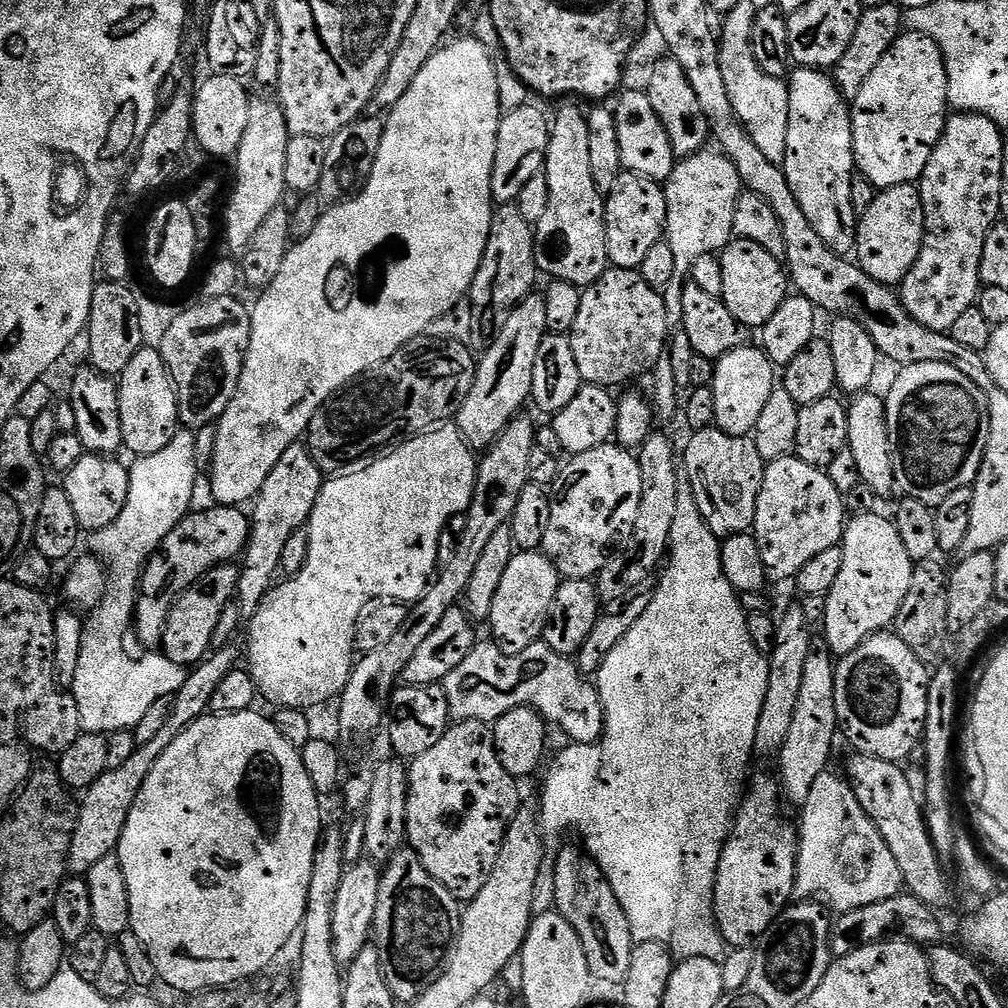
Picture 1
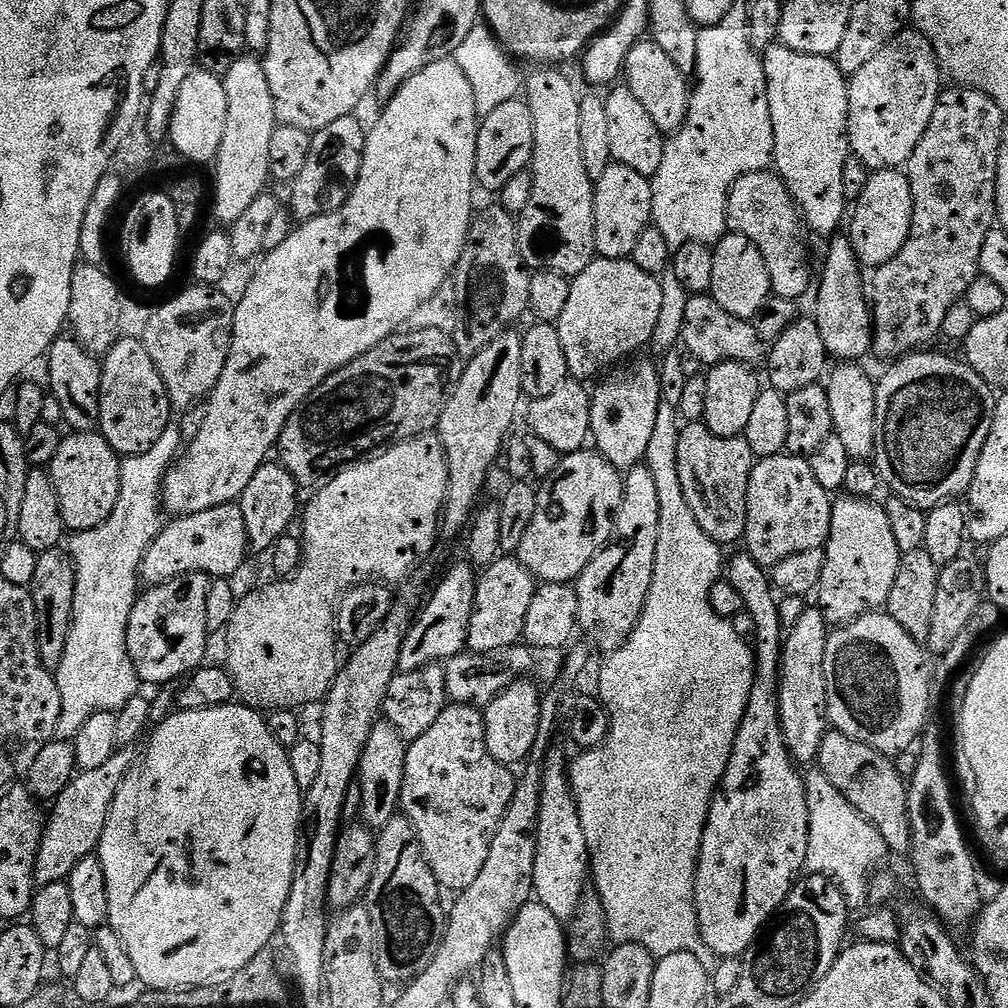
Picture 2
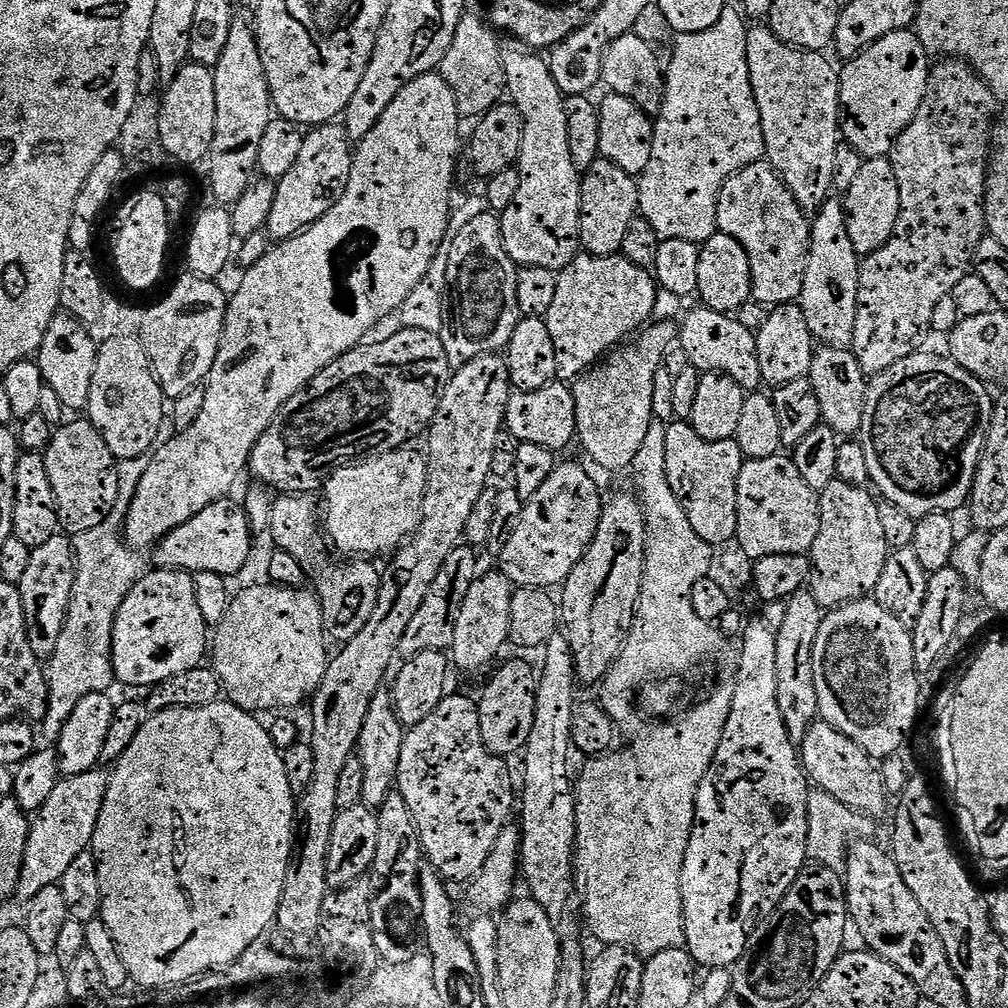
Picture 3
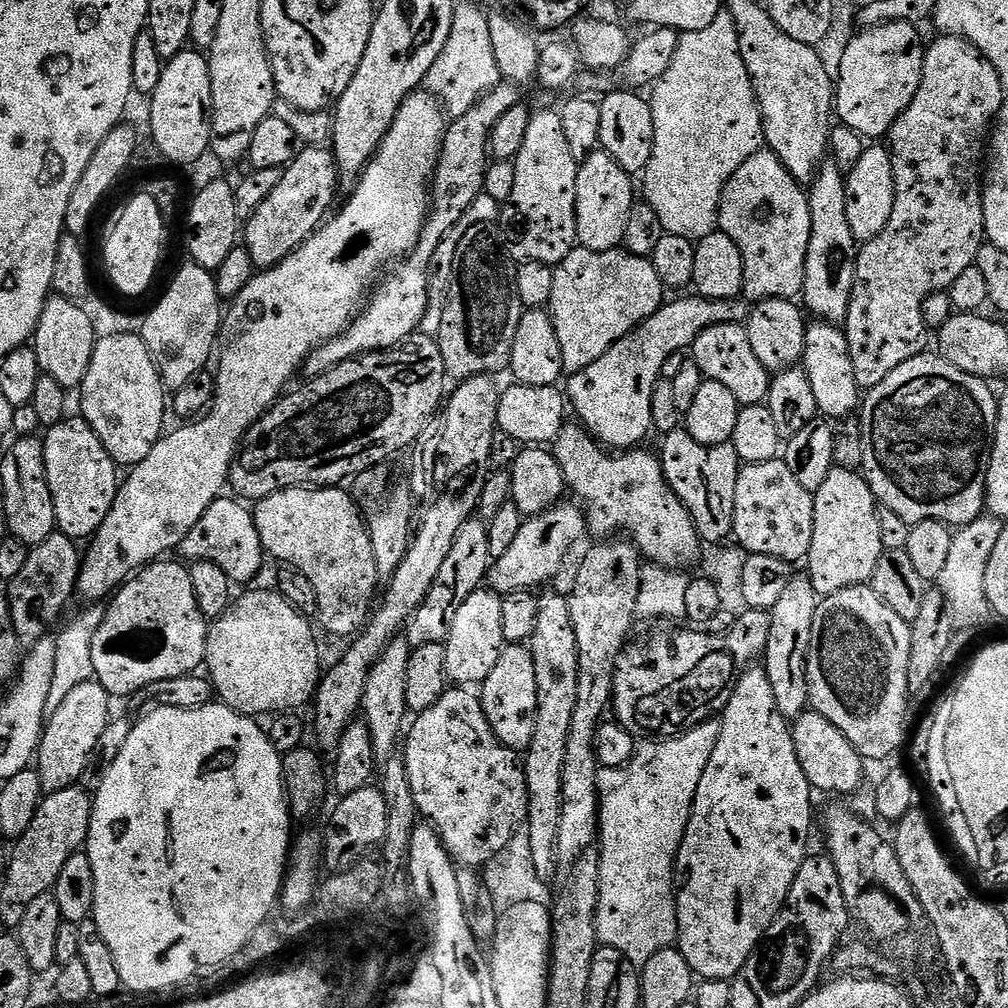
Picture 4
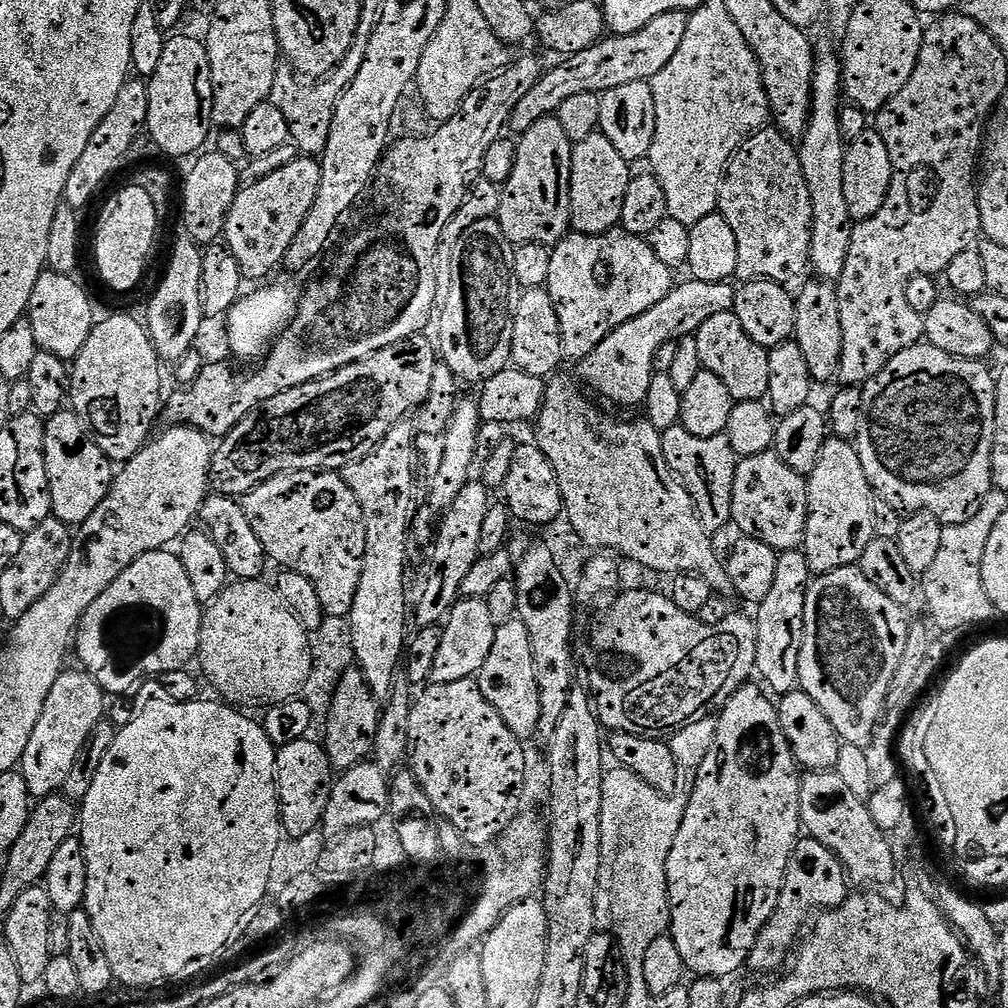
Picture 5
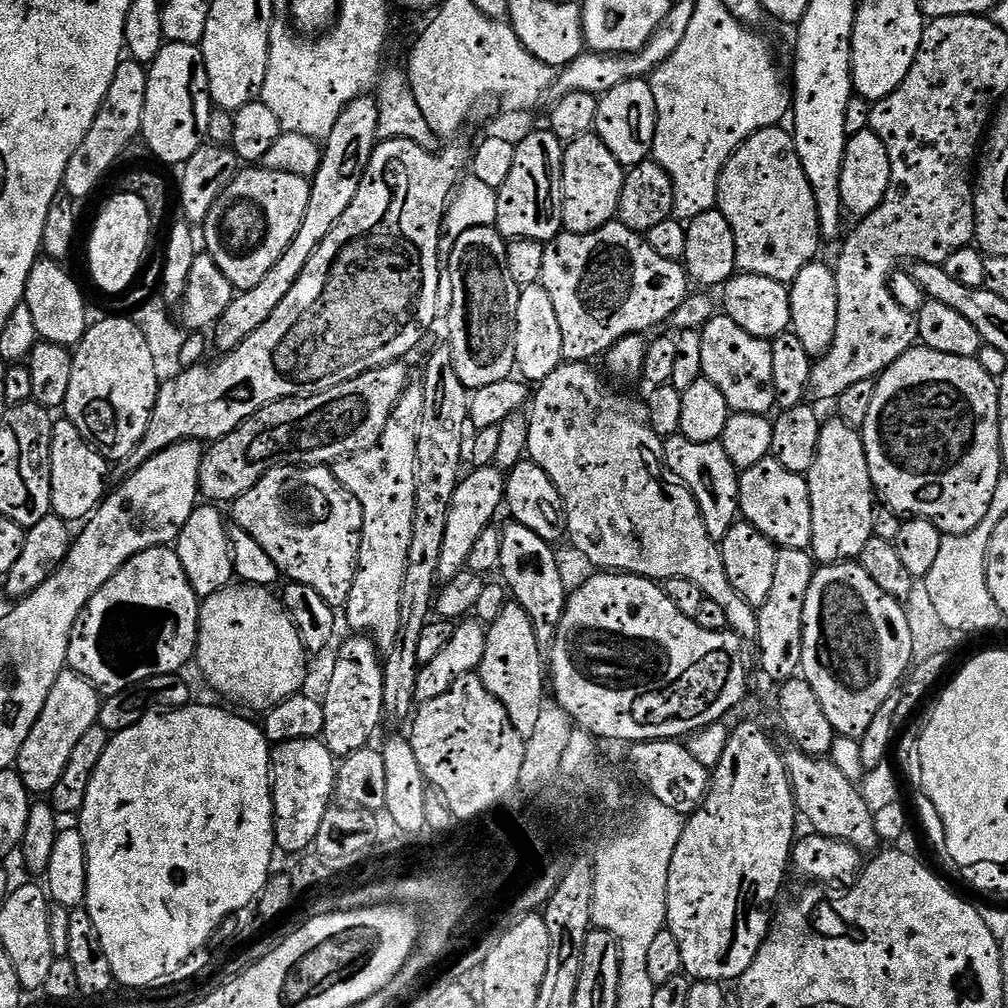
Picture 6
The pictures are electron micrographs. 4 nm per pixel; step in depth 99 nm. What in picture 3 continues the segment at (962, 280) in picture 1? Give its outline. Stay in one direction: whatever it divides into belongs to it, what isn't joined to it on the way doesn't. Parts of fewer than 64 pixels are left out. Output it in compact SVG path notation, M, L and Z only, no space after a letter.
M944 58L940 64L931 69L928 78L928 89L922 98L922 106L918 106L918 114L902 130L902 134L896 140L896 144L890 153L890 159L894 166L894 178L898 178L898 194L900 195L900 212L896 216L896 230L877 252L872 252L863 257L860 266L860 277L858 278L858 314L854 318L854 338L850 351L858 358L858 366L862 366L864 375L871 378L879 372L890 370L894 362L902 362L902 358L913 356L925 347L924 339L932 328L932 319L940 308L940 303L951 297L954 286L962 282L973 271L976 248L986 236L986 221L984 218L984 187L988 181L988 162L990 159L990 145L992 143L992 130L994 121L998 116L998 98L992 92L990 86L980 76L979 72L971 64L965 64L962 60L955 58Z

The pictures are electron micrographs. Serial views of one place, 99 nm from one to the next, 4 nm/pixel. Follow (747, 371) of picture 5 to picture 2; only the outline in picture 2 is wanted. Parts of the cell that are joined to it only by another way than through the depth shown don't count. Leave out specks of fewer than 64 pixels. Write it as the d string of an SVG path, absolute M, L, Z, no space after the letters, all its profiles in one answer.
M689 295L684 304L684 325L680 328L680 336L684 339L687 355L701 360L705 366L736 363L747 366L754 365L756 359L761 359L762 341L753 331L753 325L738 316L726 314L722 306L712 299L711 295Z

